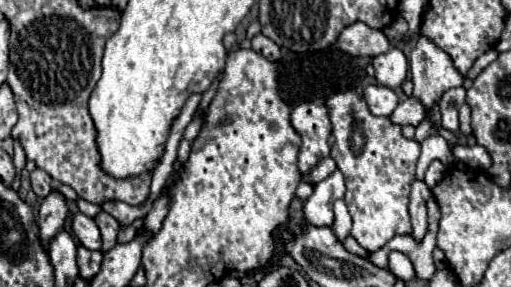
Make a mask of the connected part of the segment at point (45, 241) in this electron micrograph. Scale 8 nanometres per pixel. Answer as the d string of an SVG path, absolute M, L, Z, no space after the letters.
M51 192L39 208L39 222L37 222L41 244L45 250L49 246L49 240L53 240L53 236L57 236L57 232L63 230L67 216L69 210L65 206L65 198L59 192Z

